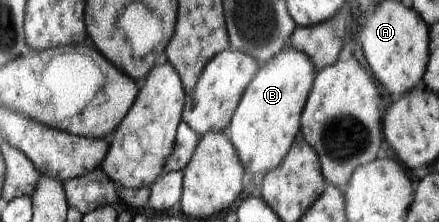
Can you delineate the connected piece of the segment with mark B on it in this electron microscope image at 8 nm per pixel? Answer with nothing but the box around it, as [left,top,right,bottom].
[224,43,317,176]

